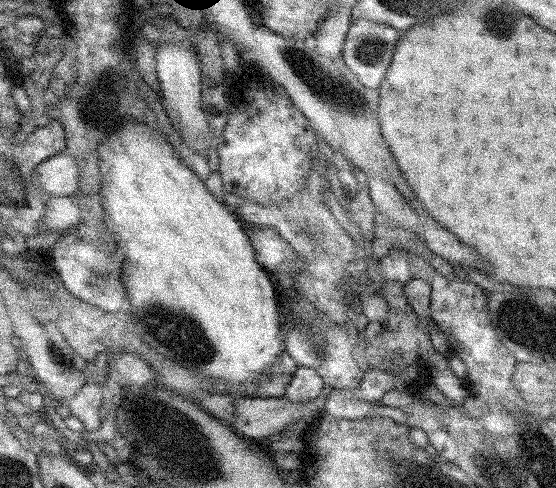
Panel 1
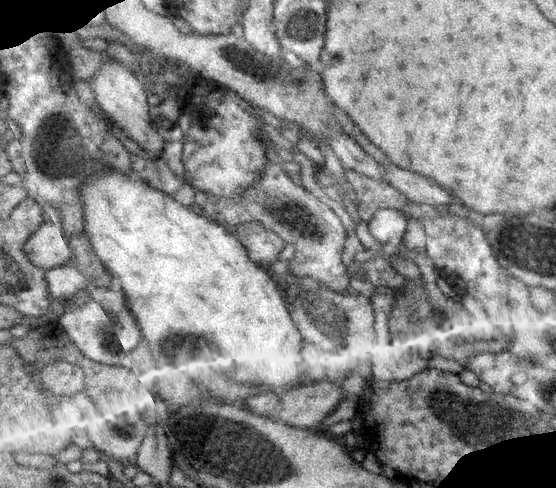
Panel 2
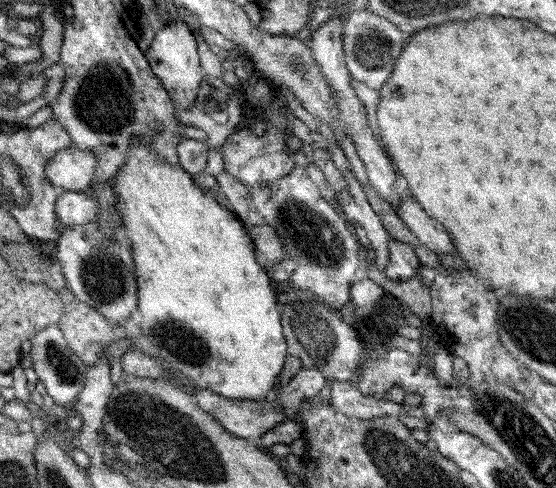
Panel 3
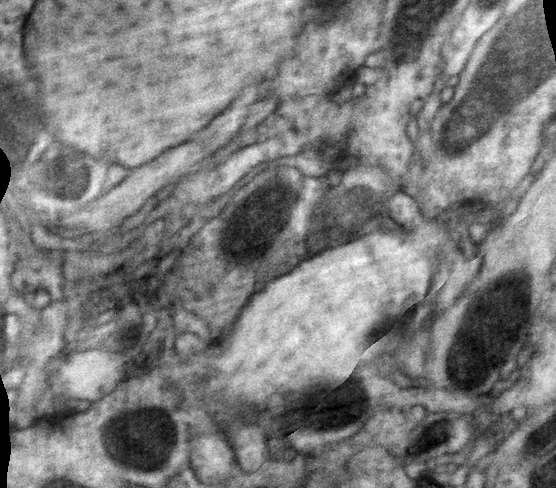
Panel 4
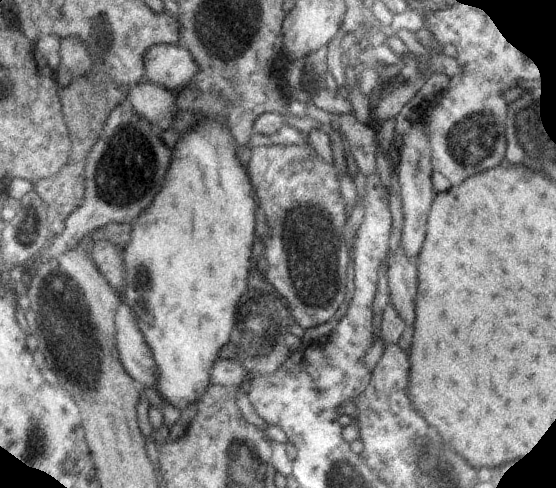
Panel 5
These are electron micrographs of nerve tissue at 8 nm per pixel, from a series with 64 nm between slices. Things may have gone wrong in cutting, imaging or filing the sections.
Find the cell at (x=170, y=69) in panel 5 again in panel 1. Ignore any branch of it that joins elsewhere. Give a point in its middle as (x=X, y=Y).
(x=60, y=176)

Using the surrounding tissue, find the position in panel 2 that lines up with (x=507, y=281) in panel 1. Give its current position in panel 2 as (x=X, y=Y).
(x=496, y=209)

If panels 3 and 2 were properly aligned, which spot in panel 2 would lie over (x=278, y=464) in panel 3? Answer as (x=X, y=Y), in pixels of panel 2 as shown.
(x=341, y=444)

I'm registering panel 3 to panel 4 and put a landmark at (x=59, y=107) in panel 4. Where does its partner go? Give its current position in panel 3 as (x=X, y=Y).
(x=444, y=48)

